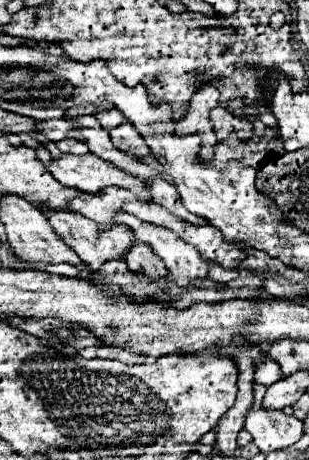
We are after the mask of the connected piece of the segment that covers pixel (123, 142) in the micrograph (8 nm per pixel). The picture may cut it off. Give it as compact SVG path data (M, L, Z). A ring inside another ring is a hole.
M124 122L118 128L110 130L110 138L118 150L124 150L132 156L148 156L150 154L148 146L138 148L138 132L136 132L134 124L130 124L130 122Z

